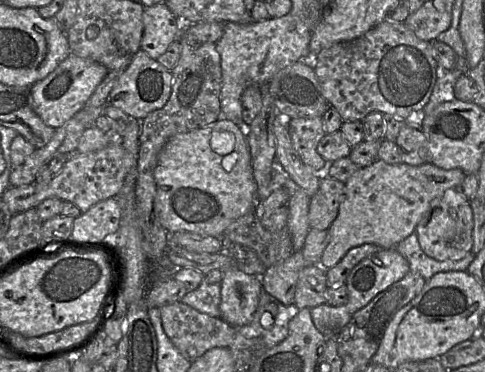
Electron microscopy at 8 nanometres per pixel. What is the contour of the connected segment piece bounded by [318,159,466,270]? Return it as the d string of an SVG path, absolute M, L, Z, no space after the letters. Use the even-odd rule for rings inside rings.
M381 159L360 167L344 183L343 200L337 217L327 230L328 244L318 265L328 270L350 249L363 244L375 244L382 249L394 248L415 231L431 202L463 182L465 175L459 168L444 170L430 163L419 166L388 164Z

